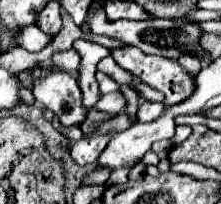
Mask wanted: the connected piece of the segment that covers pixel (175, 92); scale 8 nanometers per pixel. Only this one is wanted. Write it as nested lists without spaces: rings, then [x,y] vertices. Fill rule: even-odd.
[[[130,45],[112,49],[112,57],[122,69],[138,77],[142,83],[162,91],[168,105],[186,101],[194,93],[196,79],[186,69],[182,69],[176,59],[146,55]]]

